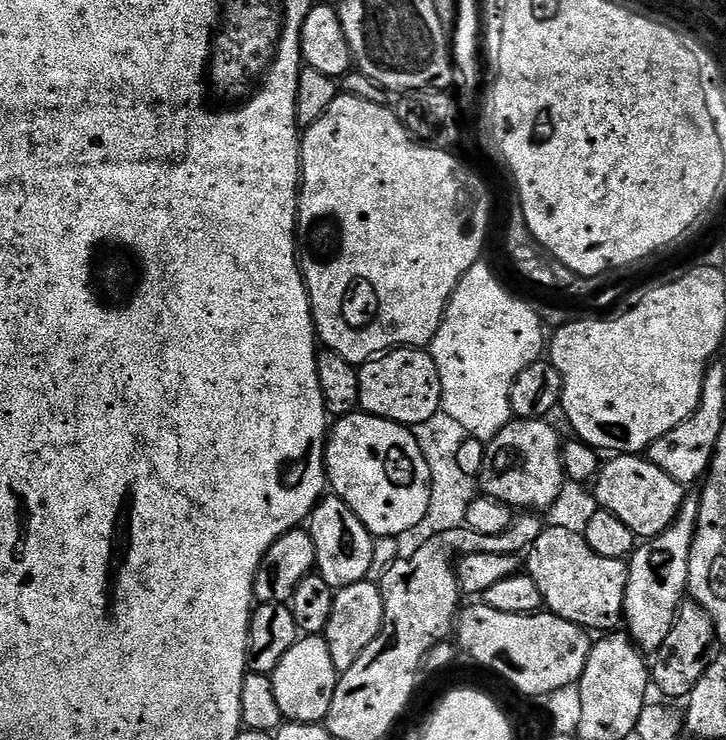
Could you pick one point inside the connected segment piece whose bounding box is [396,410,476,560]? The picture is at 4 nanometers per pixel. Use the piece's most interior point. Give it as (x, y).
(439, 437)

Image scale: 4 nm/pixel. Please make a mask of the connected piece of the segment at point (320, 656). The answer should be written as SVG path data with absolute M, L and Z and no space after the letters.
M301 635L296 644L290 646L286 654L282 654L282 662L278 662L270 675L274 694L278 697L278 710L282 710L285 721L293 724L319 724L327 721L330 702L334 702L338 673L323 635Z

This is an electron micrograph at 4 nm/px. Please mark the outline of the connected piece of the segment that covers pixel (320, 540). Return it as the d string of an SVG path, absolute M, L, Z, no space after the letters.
M328 494L321 499L311 514L310 531L316 551L315 571L323 580L330 582L332 588L345 588L368 579L376 540L366 526L362 526L358 514L354 514L354 510L350 510L339 496Z

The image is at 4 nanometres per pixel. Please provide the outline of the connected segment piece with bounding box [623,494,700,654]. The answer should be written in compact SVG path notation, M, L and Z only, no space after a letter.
M685 495L676 521L666 530L662 530L662 534L647 537L627 561L628 577L623 619L626 624L628 620L626 625L628 635L632 637L636 647L645 654L654 654L662 646L662 642L666 642L666 634L670 634L670 626L674 626L674 618L686 599L690 550L694 542L699 513L699 495Z

